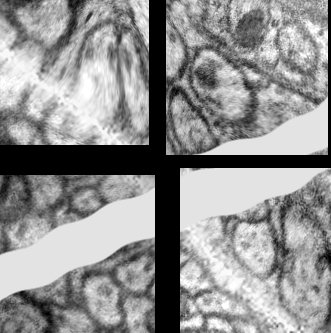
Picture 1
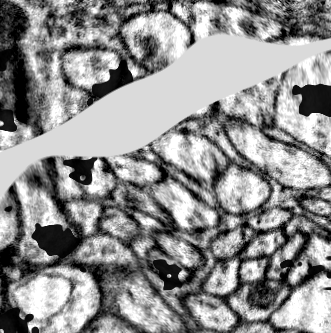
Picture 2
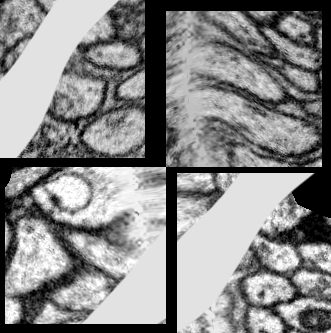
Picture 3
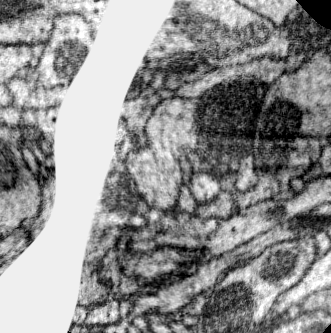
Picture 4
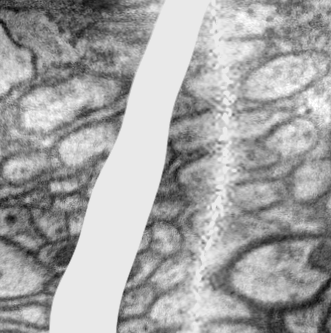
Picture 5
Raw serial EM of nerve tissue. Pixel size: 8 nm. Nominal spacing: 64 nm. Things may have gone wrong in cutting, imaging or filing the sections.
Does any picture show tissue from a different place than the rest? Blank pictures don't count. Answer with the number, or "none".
4

